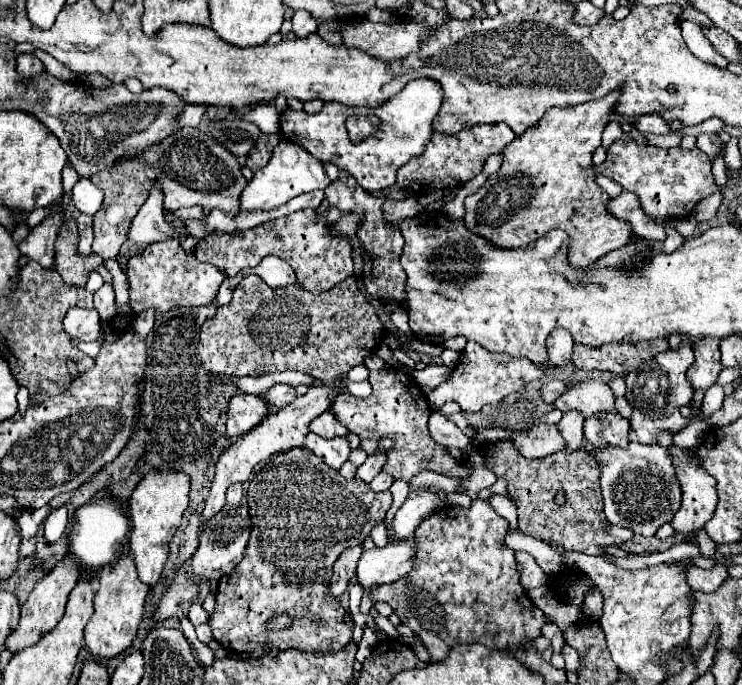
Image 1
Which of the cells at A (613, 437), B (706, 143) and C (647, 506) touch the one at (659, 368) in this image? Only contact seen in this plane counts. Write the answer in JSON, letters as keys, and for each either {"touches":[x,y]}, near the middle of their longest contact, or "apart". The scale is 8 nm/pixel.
{"A":{"touches":[629,432]},"B":"apart","C":{"touches":[643,443]}}

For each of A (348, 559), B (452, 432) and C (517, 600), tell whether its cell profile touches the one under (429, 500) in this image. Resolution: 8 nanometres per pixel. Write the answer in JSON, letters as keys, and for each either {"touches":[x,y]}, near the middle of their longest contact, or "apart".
{"A":"apart","B":"apart","C":{"touches":[425,518]}}

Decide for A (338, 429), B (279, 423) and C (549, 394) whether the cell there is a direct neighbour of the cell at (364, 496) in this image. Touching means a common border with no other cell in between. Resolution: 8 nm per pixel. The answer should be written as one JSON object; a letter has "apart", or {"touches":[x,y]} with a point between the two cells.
{"A":"apart","B":{"touches":[284,451]},"C":"apart"}

